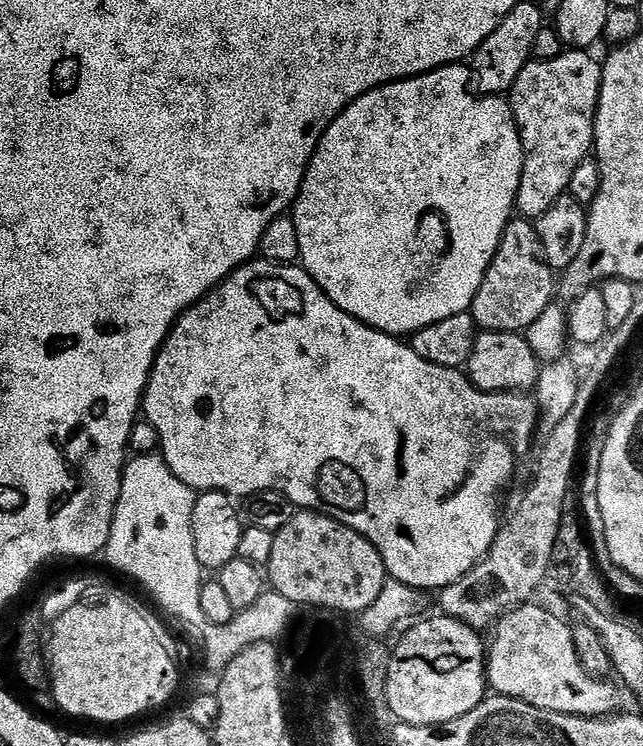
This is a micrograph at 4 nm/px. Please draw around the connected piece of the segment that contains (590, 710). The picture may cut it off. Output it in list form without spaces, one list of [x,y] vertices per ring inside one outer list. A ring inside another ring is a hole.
[[[529,602],[501,616],[495,625],[495,632],[496,637],[493,638],[492,644],[490,640],[490,647],[486,652],[486,680],[493,693],[521,700],[530,706],[538,706],[538,710],[550,710],[571,716],[603,718],[617,711],[617,685],[608,684],[612,682],[591,676],[585,670],[576,653],[576,637],[569,621],[558,621],[548,612],[547,607],[539,608],[536,602]]]

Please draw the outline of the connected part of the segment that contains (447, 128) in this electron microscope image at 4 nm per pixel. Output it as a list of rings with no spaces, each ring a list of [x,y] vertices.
[[[463,63],[448,64],[444,68],[436,68],[433,72],[423,72],[421,76],[412,76],[408,80],[395,80],[393,84],[381,84],[379,88],[370,90],[366,94],[359,96],[349,108],[345,108],[340,115],[334,118],[334,122],[329,124],[328,129],[320,136],[320,141],[316,147],[315,154],[312,155],[311,162],[308,163],[308,169],[304,175],[304,181],[300,187],[300,194],[294,201],[294,211],[291,213],[293,222],[298,226],[298,246],[300,247],[299,263],[304,271],[310,274],[310,278],[319,288],[346,314],[350,314],[355,320],[360,320],[367,326],[379,332],[385,332],[388,336],[397,338],[411,337],[413,332],[422,330],[426,326],[434,326],[434,322],[442,322],[442,318],[454,318],[454,314],[462,314],[469,311],[478,294],[478,286],[482,286],[482,278],[502,242],[502,234],[506,230],[508,221],[513,219],[514,209],[516,207],[516,195],[518,186],[522,178],[522,166],[524,165],[524,147],[520,141],[520,131],[516,129],[516,120],[512,116],[511,103],[500,94],[477,94],[471,92],[468,87],[474,84],[474,73],[471,67]]]

